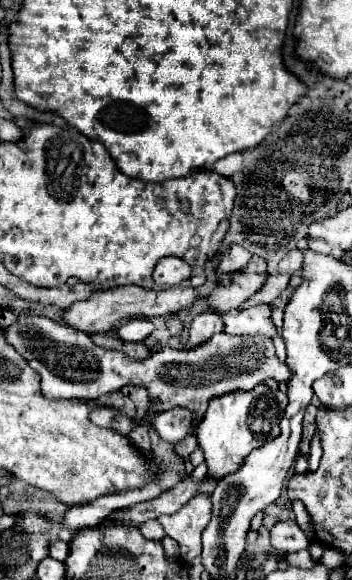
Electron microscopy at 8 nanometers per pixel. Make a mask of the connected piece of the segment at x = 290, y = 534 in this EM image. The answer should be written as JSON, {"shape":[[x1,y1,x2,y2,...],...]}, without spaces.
{"shape":[[284,520,276,522,270,530,270,542,280,552,298,552,310,546,310,540,302,532,302,528,296,524,296,520]]}

